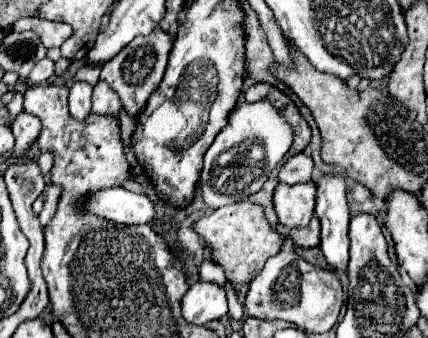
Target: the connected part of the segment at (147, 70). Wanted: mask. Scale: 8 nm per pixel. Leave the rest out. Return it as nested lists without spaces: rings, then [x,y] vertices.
[[[155,28],[149,36],[137,36],[135,40],[131,40],[113,60],[109,60],[109,64],[103,64],[101,80],[105,80],[119,94],[125,110],[131,116],[137,116],[143,110],[147,98],[155,92],[155,88],[159,88],[167,68],[167,56],[171,52],[171,44],[173,38],[161,28]]]

